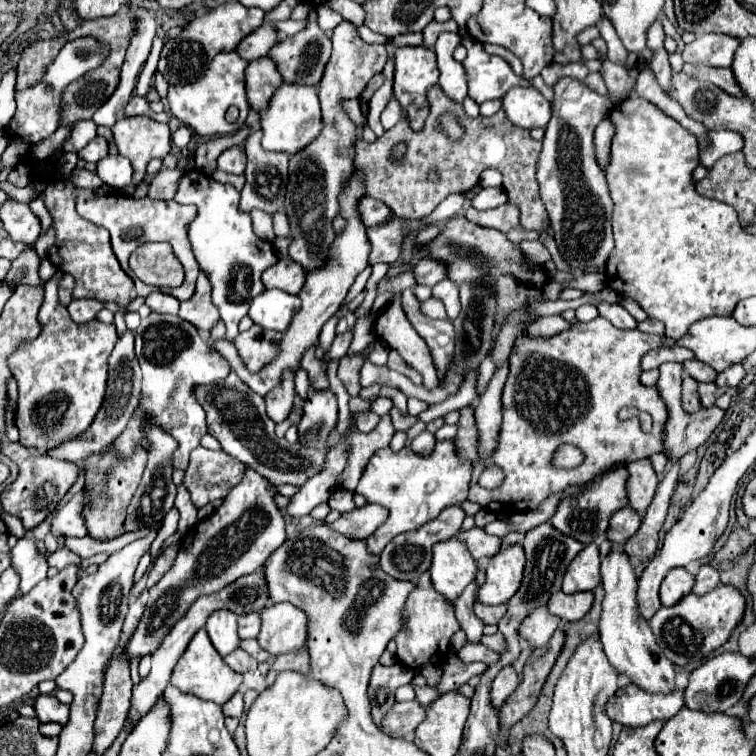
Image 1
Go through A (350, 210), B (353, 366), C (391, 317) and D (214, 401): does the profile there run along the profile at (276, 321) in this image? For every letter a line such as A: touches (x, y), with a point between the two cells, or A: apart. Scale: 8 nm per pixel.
A: touches (295, 313)
B: apart
C: apart
D: apart

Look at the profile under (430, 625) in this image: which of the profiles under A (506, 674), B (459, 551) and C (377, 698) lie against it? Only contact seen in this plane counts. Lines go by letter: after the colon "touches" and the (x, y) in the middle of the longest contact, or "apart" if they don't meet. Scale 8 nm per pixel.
A: apart
B: touches (436, 589)
C: touches (406, 665)

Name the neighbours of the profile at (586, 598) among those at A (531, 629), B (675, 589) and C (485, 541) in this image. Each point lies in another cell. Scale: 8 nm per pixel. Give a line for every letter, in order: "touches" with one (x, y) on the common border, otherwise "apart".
A: touches (553, 614)
B: apart
C: apart

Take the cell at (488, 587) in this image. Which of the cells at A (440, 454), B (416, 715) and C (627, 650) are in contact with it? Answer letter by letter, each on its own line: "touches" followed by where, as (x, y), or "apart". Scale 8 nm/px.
A: apart
B: apart
C: apart

